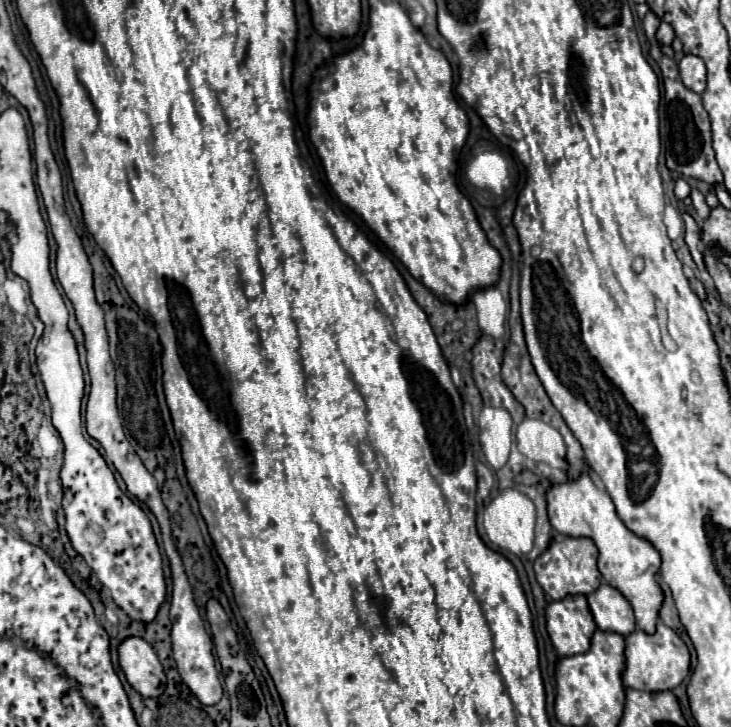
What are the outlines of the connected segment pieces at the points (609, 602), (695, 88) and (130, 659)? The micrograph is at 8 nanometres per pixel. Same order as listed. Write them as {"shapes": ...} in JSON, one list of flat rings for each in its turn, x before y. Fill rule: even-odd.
{"shapes":[[[600,584,600,588,588,594,586,598,600,630,618,632,626,636,636,628,634,610,630,602,626,602,624,594,614,590,610,584]],[[690,54,684,56,678,66,680,66,680,76,684,86,696,94,702,94,706,88,706,67,702,58]],[[128,638,120,644,118,652,130,686,144,698,158,698,164,692,166,674,154,648,142,638]]]}

